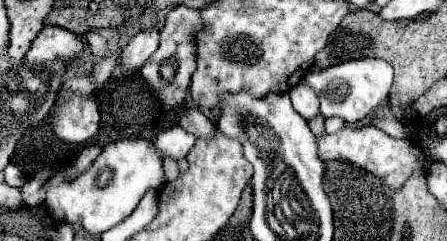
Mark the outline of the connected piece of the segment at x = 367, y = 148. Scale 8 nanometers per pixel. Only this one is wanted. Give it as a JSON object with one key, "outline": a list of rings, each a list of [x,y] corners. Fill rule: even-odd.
{"outline":[[[368,125],[368,127],[362,127],[362,129],[342,129],[334,135],[320,135],[316,139],[318,143],[318,155],[320,159],[344,159],[344,161],[350,161],[354,163],[356,167],[362,167],[366,171],[372,171],[372,175],[376,175],[378,179],[382,179],[382,183],[386,183],[388,187],[402,187],[402,183],[412,175],[412,171],[418,167],[418,165],[426,165],[426,159],[424,155],[420,155],[418,149],[414,149],[408,141],[404,139],[394,139],[390,135],[386,135],[384,131],[376,129],[374,125]]]}

